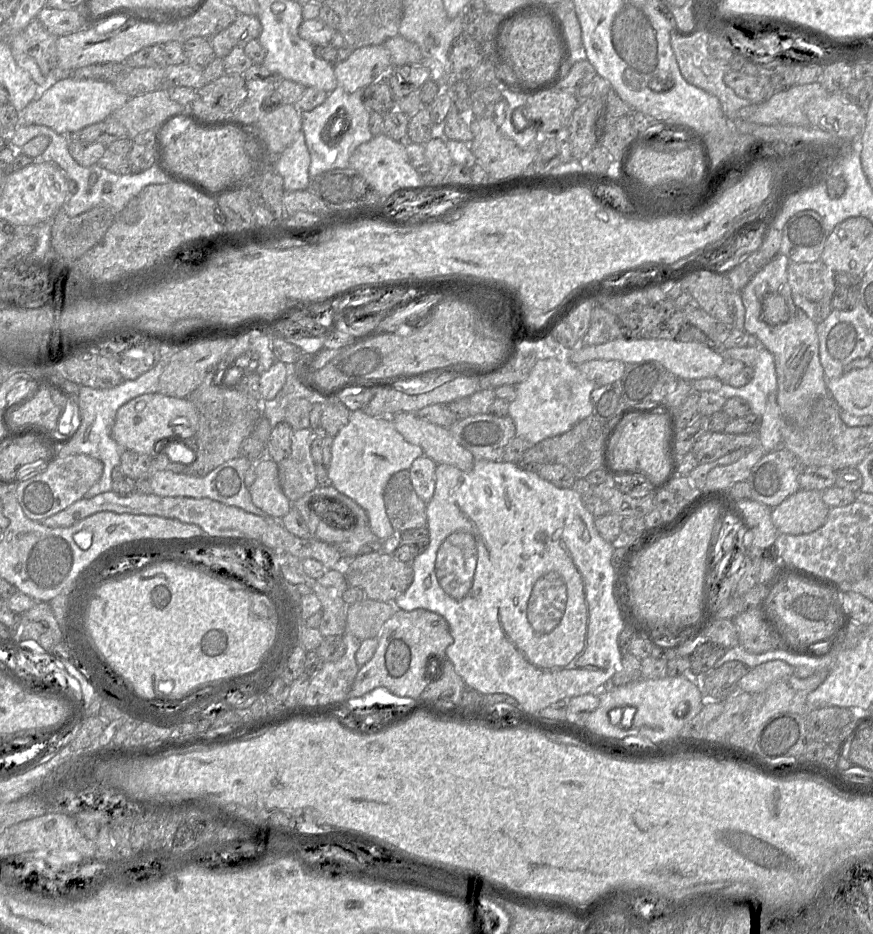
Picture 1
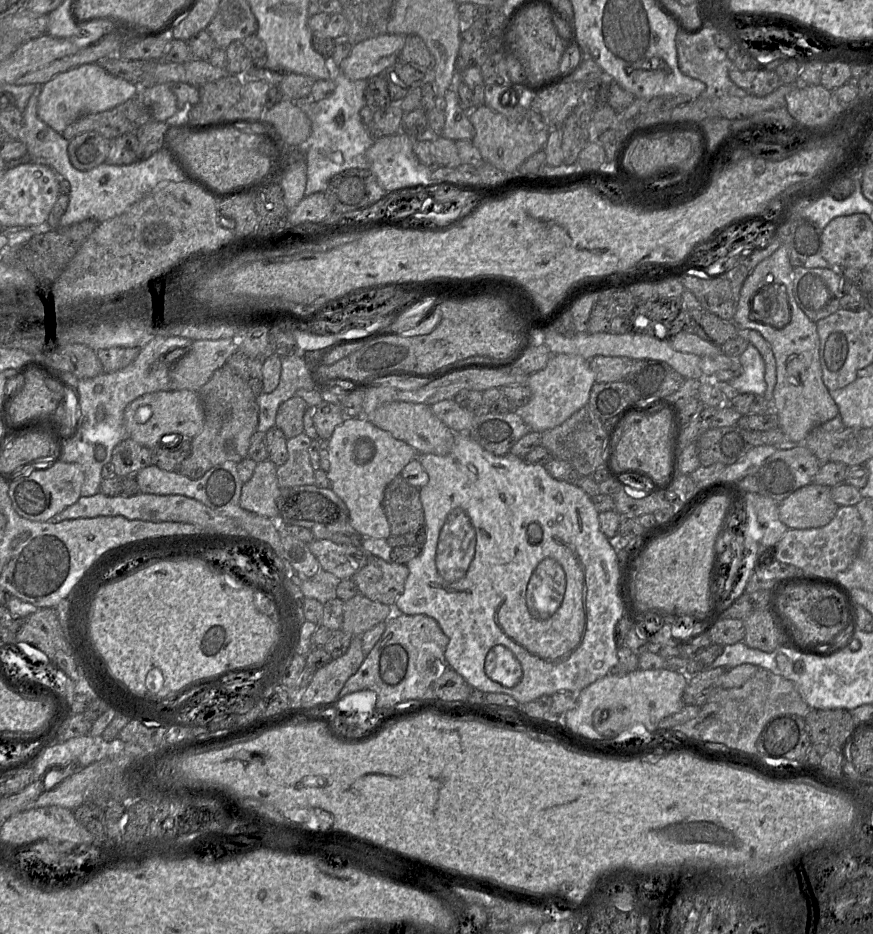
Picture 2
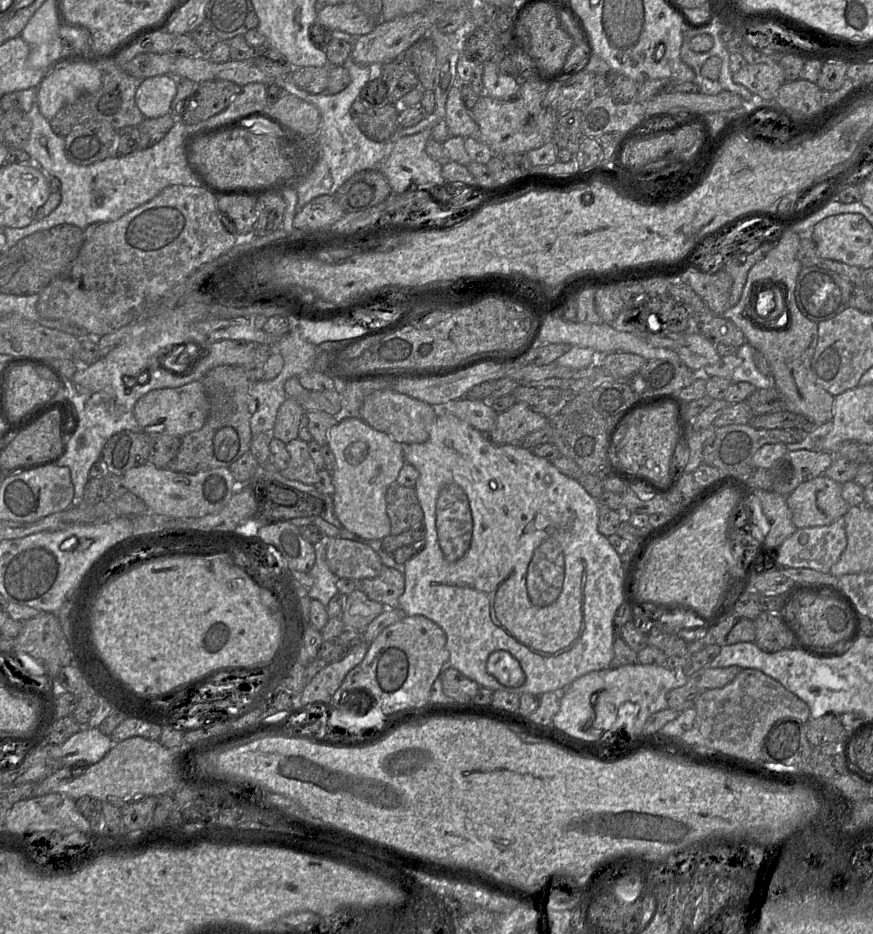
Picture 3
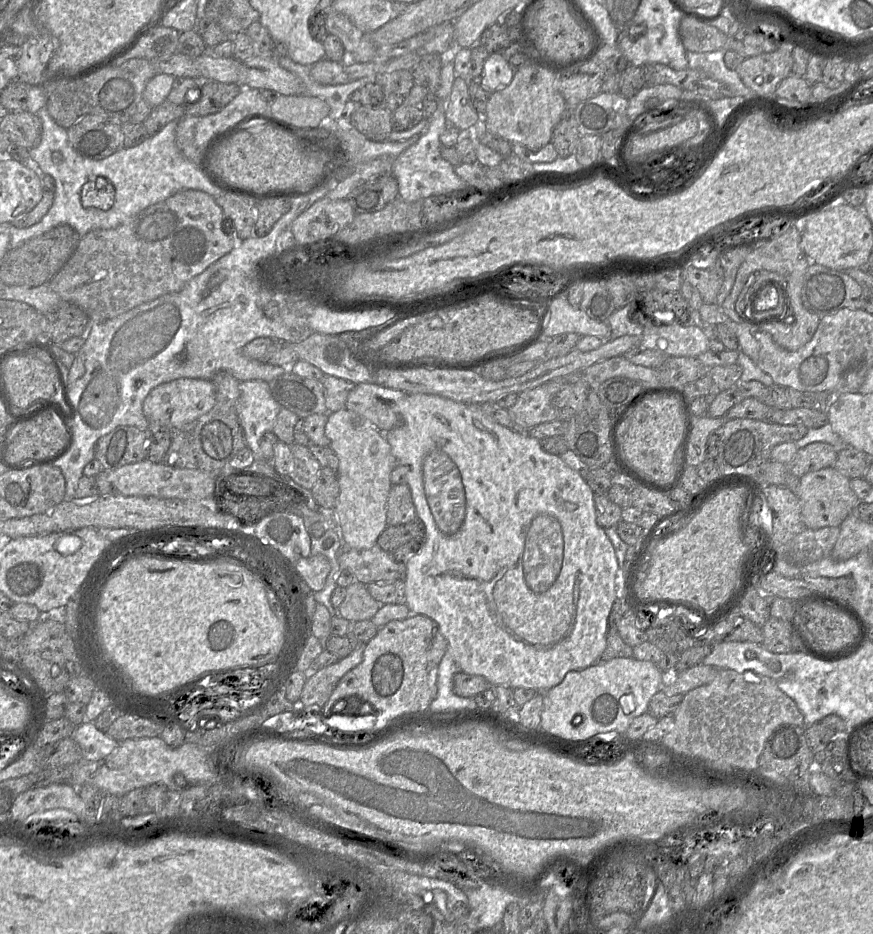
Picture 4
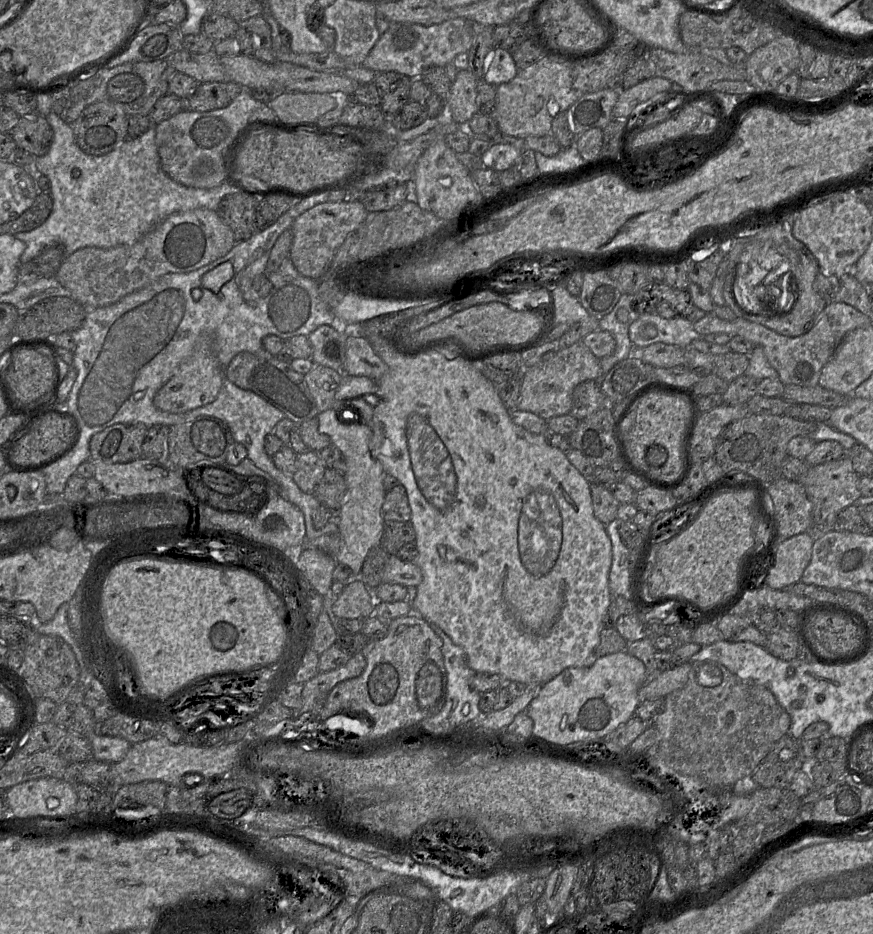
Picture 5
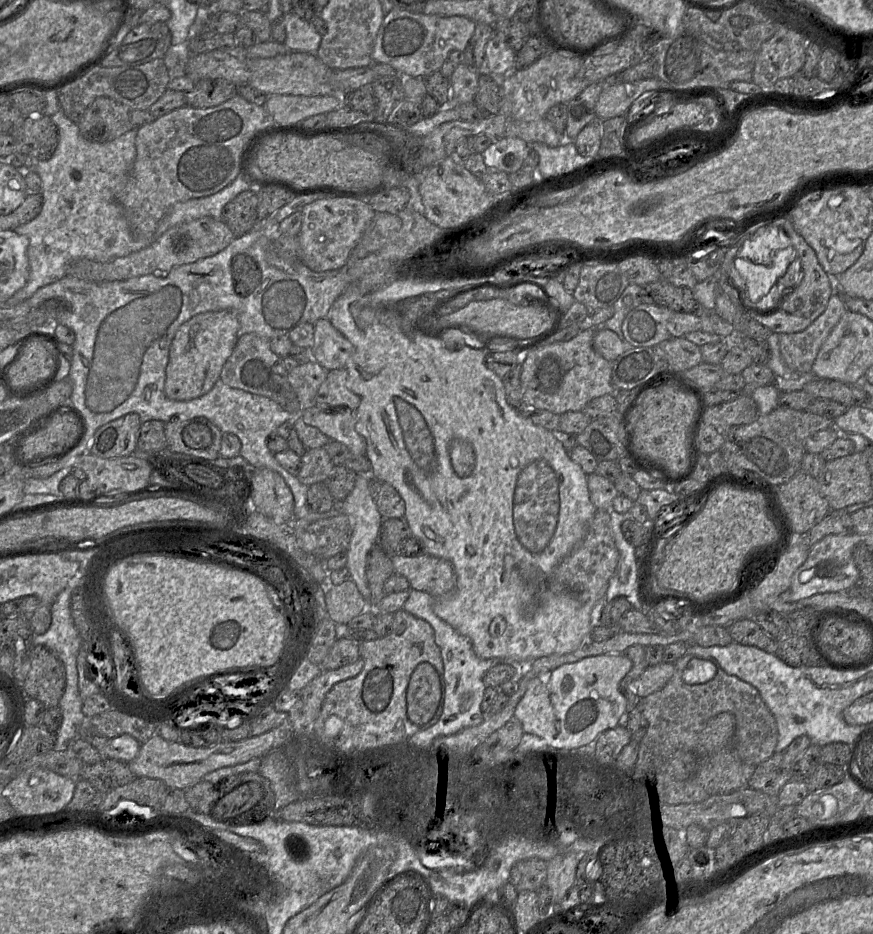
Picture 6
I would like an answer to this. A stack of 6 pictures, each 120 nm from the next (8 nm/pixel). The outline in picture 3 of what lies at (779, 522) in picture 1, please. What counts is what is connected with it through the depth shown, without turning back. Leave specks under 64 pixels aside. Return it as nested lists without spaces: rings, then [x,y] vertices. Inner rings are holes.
[[[825,475],[801,483],[786,497],[786,502],[796,529],[828,526],[850,508],[842,498],[841,484]]]

